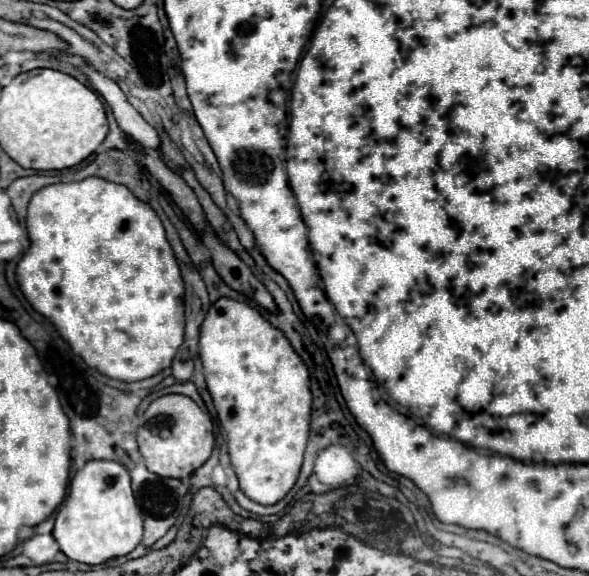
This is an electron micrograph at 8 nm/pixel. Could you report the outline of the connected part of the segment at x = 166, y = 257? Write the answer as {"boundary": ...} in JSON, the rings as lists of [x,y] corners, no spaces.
{"boundary":[[[102,178],[50,184],[32,196],[26,230],[30,248],[16,268],[18,284],[36,312],[48,318],[60,336],[100,374],[138,382],[170,368],[184,340],[184,282],[156,212],[128,188]]]}

